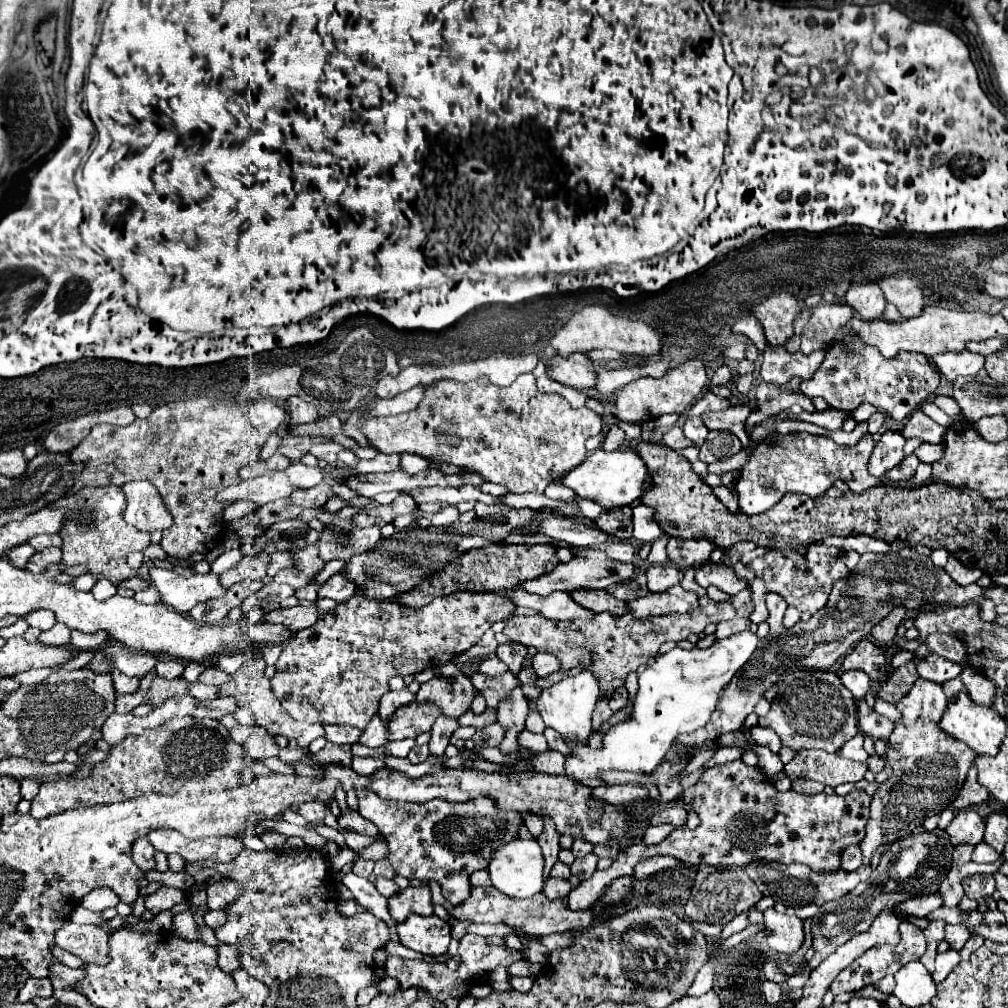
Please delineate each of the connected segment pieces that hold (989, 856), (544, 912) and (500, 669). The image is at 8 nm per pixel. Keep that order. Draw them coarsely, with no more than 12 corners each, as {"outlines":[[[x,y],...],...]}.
{"outlines":[[[985,842],[975,844],[971,860],[995,862],[999,858]],[[473,888],[451,914],[549,936],[589,928],[593,908],[567,898],[509,898]],[[495,654],[481,662],[479,670],[489,676],[507,672]]]}

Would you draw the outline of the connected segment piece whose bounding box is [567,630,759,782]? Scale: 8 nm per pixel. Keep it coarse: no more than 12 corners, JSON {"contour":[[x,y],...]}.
{"contour":[[759,638],[673,648],[639,674],[631,720],[573,748],[577,782],[651,772],[703,728]]}

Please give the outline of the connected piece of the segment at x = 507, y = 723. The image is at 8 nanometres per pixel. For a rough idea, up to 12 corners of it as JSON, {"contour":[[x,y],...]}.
{"contour":[[521,688],[501,700],[497,722],[505,728],[501,754],[515,754],[529,712]]}

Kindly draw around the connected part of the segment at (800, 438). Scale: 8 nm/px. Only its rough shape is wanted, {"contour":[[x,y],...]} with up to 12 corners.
{"contour":[[829,436],[759,442],[735,482],[739,510],[763,514],[785,494],[857,494],[881,484],[855,446]]}

